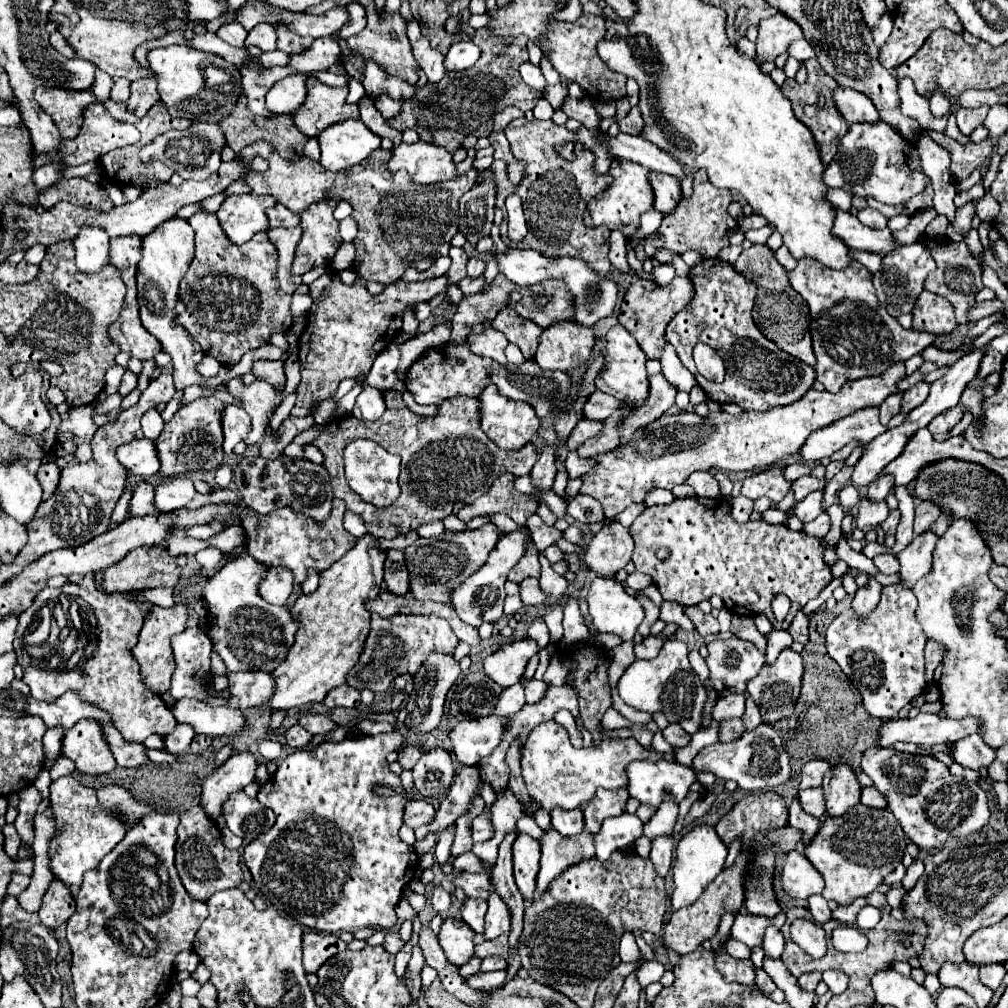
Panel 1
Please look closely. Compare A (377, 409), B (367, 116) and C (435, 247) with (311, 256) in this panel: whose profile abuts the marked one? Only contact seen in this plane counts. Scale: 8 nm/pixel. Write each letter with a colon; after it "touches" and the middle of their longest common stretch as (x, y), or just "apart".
A: apart
B: apart
C: touches (319, 200)

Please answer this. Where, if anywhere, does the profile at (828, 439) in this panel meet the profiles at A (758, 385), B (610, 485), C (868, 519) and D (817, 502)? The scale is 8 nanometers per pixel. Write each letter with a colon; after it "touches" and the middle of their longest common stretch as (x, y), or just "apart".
A: apart
B: touches (832, 423)
C: apart
D: apart

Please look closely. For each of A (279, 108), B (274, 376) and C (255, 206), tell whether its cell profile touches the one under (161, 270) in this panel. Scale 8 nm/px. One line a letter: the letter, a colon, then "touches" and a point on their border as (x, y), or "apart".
A: apart
B: touches (265, 360)
C: apart

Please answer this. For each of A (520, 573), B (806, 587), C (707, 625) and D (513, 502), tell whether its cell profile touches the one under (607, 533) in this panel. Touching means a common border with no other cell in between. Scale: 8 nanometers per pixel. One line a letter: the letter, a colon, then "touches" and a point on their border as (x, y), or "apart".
A: apart
B: touches (633, 541)
C: apart
D: apart

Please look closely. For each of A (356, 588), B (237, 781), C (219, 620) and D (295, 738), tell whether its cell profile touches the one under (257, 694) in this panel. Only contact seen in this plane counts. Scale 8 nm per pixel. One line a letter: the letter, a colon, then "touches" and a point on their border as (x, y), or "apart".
A: touches (276, 687)
B: apart
C: touches (248, 670)
D: apart

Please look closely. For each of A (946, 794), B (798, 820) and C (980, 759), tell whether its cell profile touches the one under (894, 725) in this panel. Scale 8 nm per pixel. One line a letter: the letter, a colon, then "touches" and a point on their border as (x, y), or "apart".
A: touches (881, 747)
B: apart
C: touches (965, 737)

